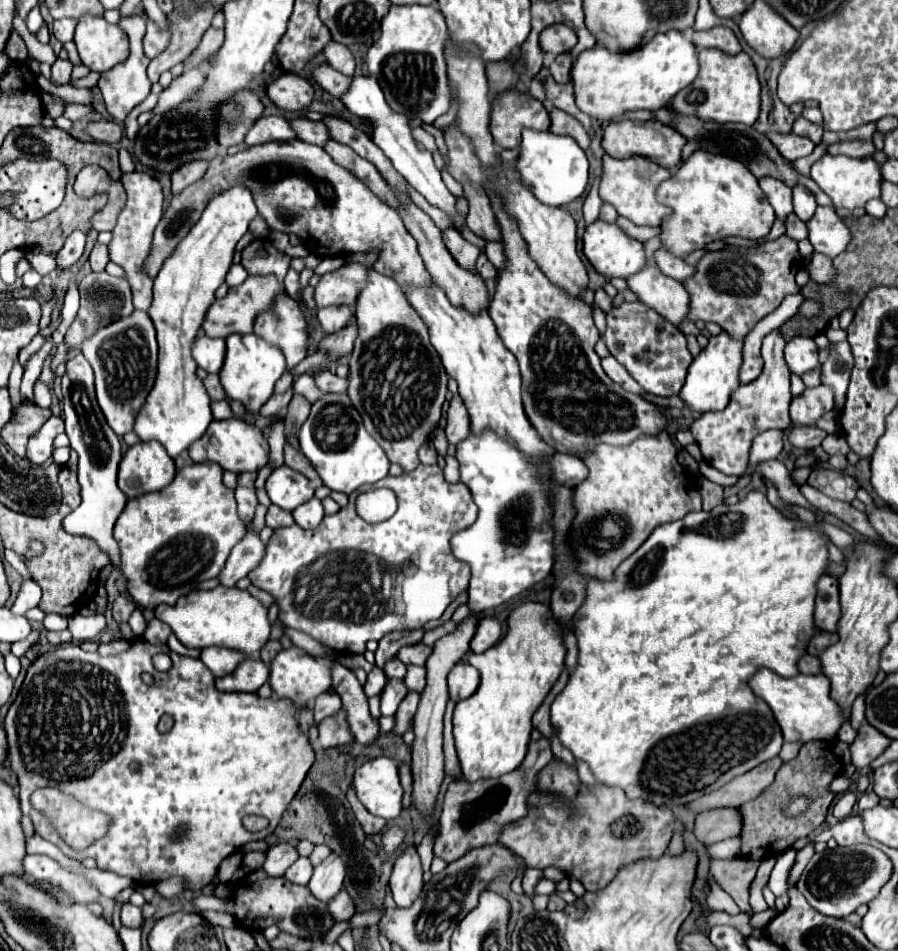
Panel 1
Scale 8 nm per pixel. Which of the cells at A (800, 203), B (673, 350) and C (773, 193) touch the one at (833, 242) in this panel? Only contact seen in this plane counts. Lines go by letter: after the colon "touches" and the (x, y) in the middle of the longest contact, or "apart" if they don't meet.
A: touches (813, 214)
B: apart
C: apart

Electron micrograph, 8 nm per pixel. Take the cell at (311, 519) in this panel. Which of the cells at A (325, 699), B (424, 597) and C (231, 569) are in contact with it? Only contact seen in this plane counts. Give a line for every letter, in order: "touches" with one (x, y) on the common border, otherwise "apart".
A: apart
B: touches (309, 528)
C: apart

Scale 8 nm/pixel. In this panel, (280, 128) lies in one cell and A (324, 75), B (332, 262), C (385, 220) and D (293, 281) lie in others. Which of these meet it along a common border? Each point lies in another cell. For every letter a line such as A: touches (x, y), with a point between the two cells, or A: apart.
A: apart
B: apart
C: touches (269, 141)
D: apart

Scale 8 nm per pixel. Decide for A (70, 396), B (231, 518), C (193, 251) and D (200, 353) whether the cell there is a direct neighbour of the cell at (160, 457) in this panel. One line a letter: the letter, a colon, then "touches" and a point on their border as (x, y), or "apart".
A: touches (116, 478)
B: touches (155, 491)
C: touches (161, 445)
D: apart

